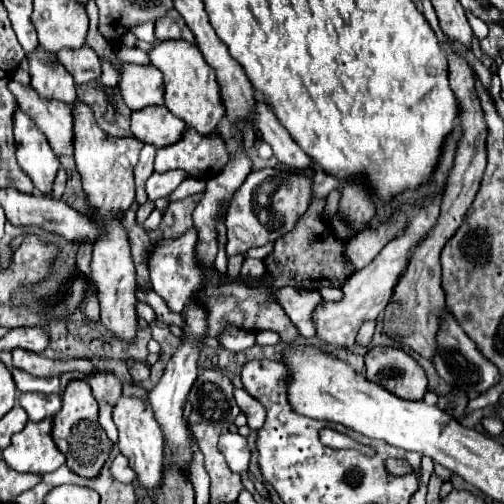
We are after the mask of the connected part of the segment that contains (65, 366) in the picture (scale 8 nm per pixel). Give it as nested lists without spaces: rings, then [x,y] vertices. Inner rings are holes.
[[[13,350],[13,366],[33,376],[55,376],[69,370],[81,370],[85,375],[89,375],[97,370],[89,360],[49,360],[41,354],[29,354],[29,350]]]

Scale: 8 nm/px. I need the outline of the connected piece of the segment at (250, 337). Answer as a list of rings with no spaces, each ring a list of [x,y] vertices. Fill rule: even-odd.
[[[225,326],[225,330],[217,336],[219,344],[227,350],[233,350],[233,352],[241,352],[241,350],[247,350],[255,344],[255,334],[253,332],[245,332],[245,330],[235,330],[233,326]]]

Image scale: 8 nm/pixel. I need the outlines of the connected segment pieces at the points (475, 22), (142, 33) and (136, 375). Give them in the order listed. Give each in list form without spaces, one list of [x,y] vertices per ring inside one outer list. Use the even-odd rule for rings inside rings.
[[[467,14],[467,18],[469,18],[469,24],[471,24],[471,28],[473,28],[473,34],[477,36],[477,38],[487,38],[487,34],[489,34],[489,28],[487,28],[487,24],[483,24],[479,18],[475,18],[473,14]]]
[[[147,22],[147,24],[139,24],[131,30],[139,40],[145,40],[145,42],[155,42],[155,34],[153,34],[153,24]]]
[[[127,360],[127,366],[129,366],[129,374],[131,374],[133,382],[143,382],[149,378],[149,366],[147,364],[137,362],[137,360]]]

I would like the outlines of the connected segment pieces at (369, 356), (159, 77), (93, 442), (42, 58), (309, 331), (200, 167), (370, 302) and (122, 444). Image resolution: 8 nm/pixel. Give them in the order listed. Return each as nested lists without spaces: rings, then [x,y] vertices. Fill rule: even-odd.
[[[369,348],[365,354],[365,366],[371,382],[381,382],[381,386],[405,400],[421,400],[427,392],[425,370],[399,348]]]
[[[125,64],[121,74],[121,98],[131,110],[163,106],[163,74],[155,66]]]
[[[73,380],[63,394],[63,408],[53,418],[53,440],[57,448],[67,458],[67,468],[73,470],[81,478],[97,478],[103,464],[107,462],[113,442],[107,438],[105,430],[97,420],[97,400],[93,398],[89,384],[85,380]]]
[[[37,46],[37,50],[27,54],[27,60],[29,60],[31,86],[39,94],[45,94],[45,98],[57,98],[65,104],[75,102],[77,94],[75,94],[73,76],[61,64],[51,66],[55,56],[49,50]]]
[[[283,288],[281,292],[277,292],[277,300],[281,302],[291,322],[299,328],[301,336],[313,338],[315,336],[313,312],[317,306],[323,304],[321,294],[317,290],[305,290],[305,288]]]
[[[187,128],[181,142],[157,152],[155,170],[183,170],[187,172],[187,178],[209,180],[213,174],[221,172],[227,162],[229,154],[223,138],[217,132],[203,136]]]
[[[429,202],[423,208],[417,210],[417,214],[411,218],[409,226],[405,228],[405,232],[397,238],[393,238],[379,254],[377,258],[357,270],[343,286],[343,294],[345,298],[341,302],[325,302],[325,306],[321,306],[321,310],[317,310],[317,336],[321,336],[323,340],[337,344],[337,346],[351,346],[355,344],[355,336],[357,330],[361,326],[361,322],[365,322],[365,318],[377,318],[379,312],[389,304],[389,298],[393,296],[395,284],[401,276],[401,272],[407,268],[409,264],[409,254],[411,250],[417,246],[417,242],[421,242],[427,232],[435,226],[437,218],[439,218],[439,202]]]
[[[121,396],[113,406],[113,422],[119,430],[119,448],[121,454],[129,458],[129,466],[137,472],[137,480],[145,488],[157,488],[163,480],[163,466],[165,466],[165,438],[161,426],[153,418],[153,410],[149,398],[137,396]]]

